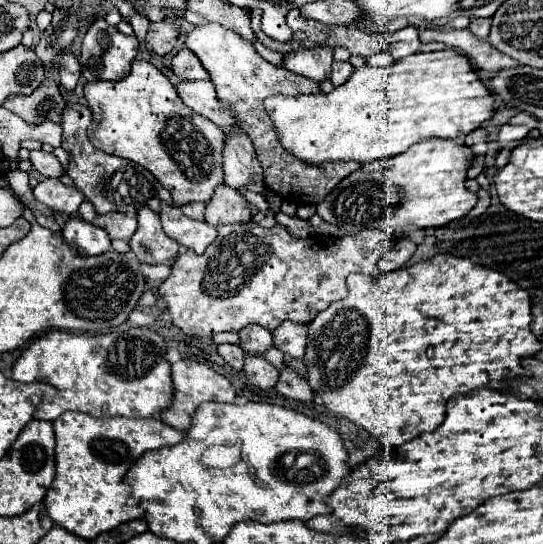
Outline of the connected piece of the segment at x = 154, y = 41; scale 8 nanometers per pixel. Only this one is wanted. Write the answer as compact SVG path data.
M162 20L162 22L150 22L146 44L152 48L154 54L166 56L174 50L176 40L180 36L180 22L176 20Z

